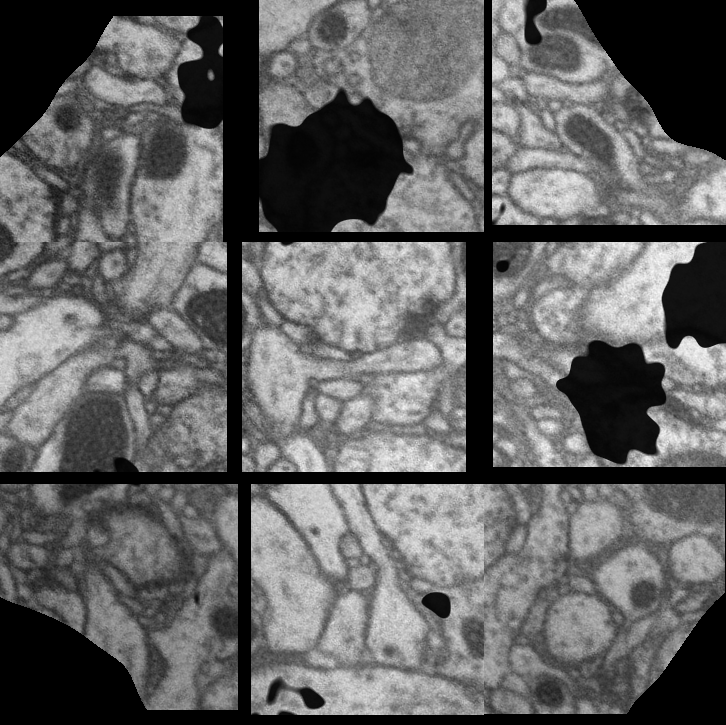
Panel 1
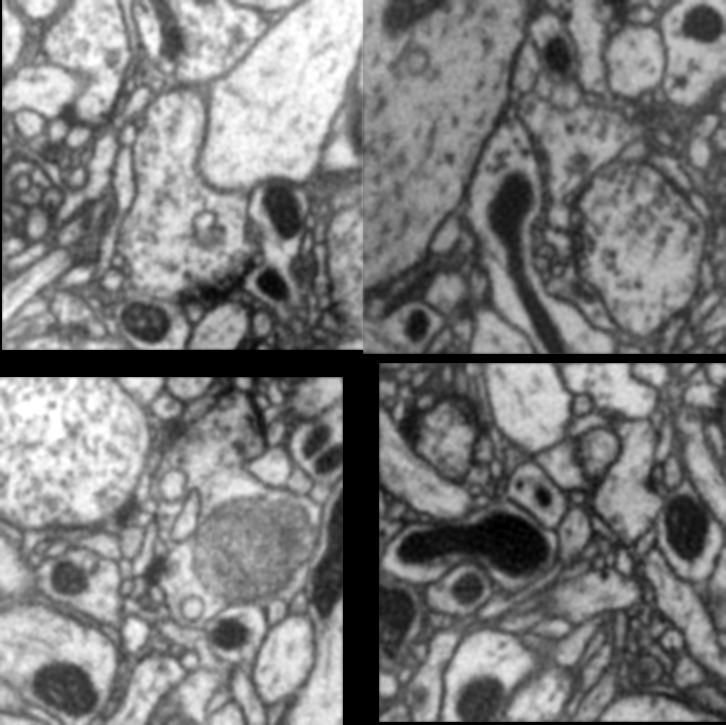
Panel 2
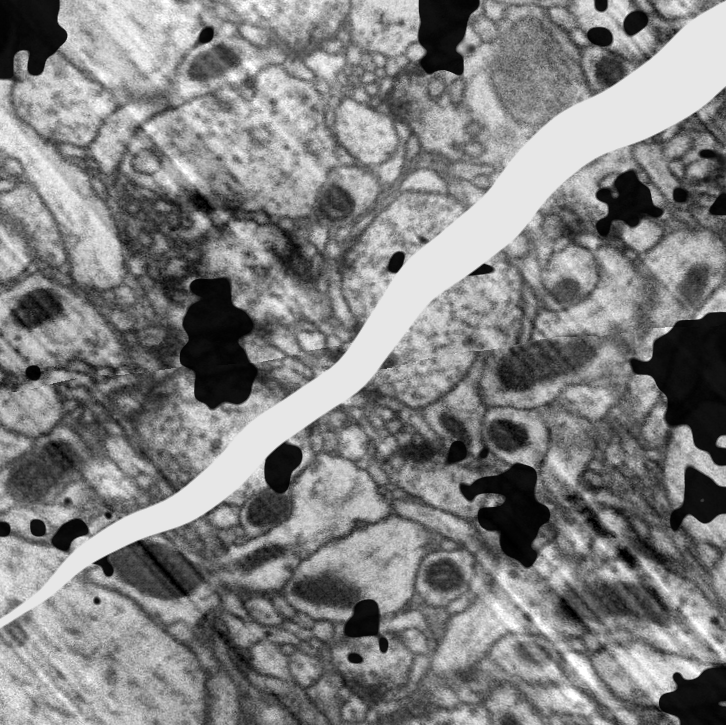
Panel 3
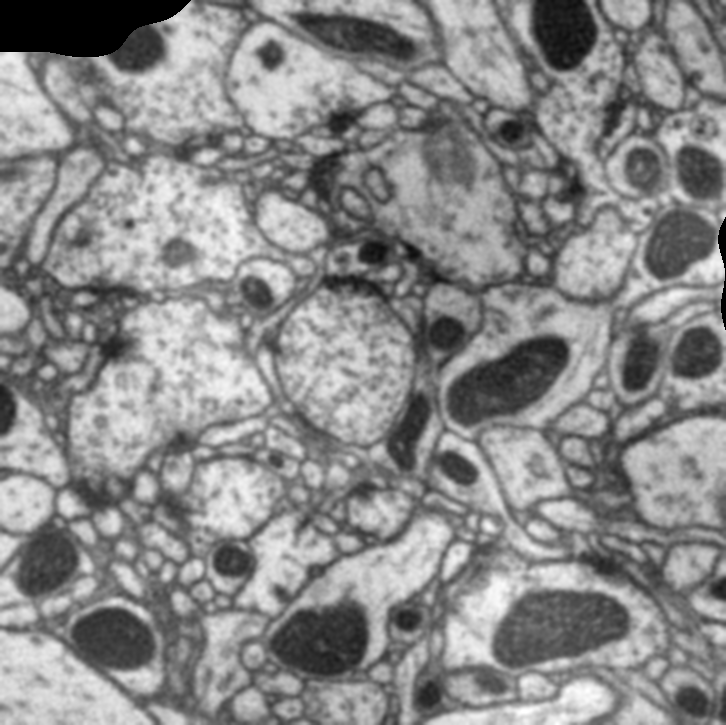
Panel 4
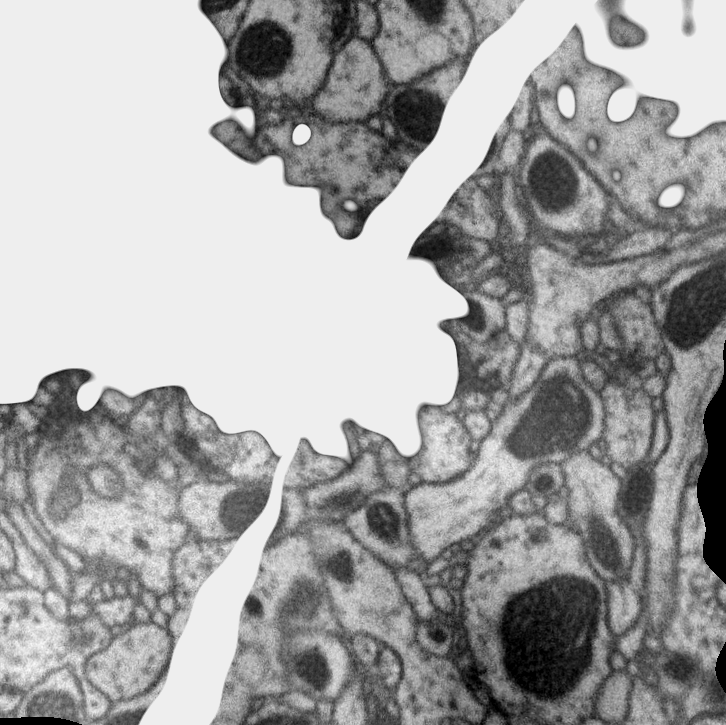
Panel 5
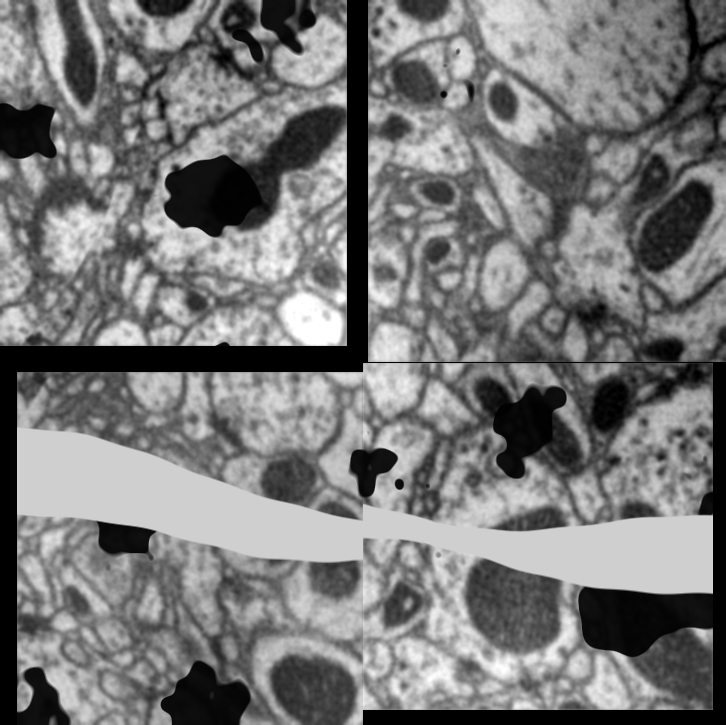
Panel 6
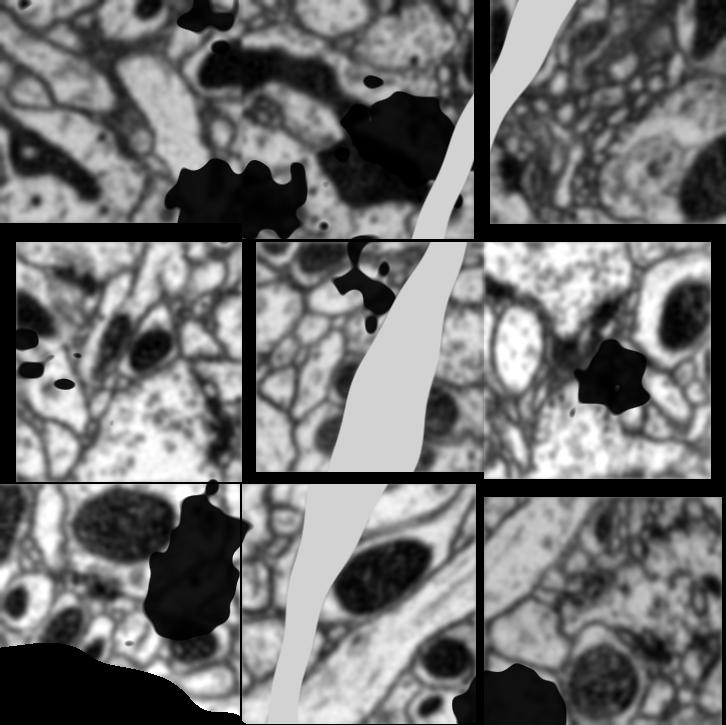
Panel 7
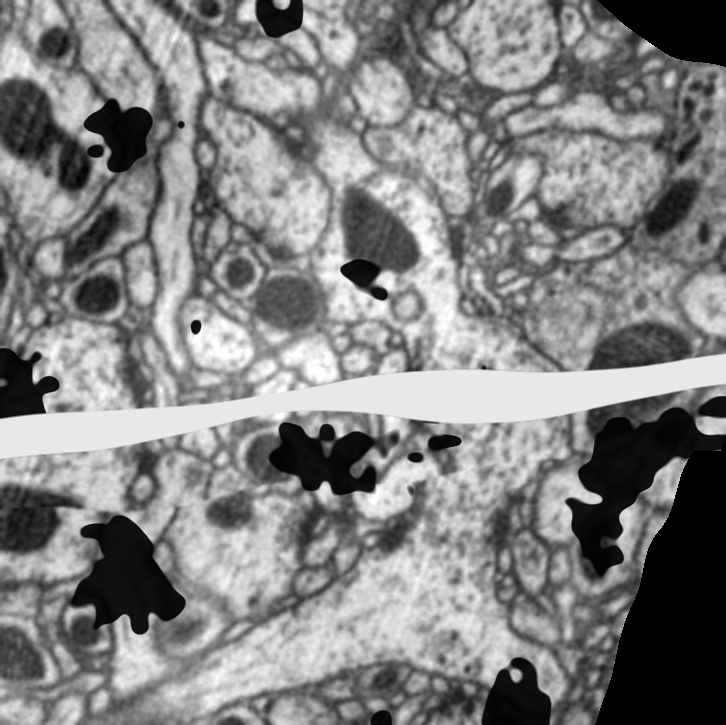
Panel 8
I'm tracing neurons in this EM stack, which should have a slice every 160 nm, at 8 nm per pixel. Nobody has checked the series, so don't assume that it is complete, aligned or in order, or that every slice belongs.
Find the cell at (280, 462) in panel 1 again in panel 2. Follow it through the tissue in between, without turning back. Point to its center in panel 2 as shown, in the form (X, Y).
(506, 194)

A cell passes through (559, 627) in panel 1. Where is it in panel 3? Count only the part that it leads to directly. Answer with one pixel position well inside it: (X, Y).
(31, 406)

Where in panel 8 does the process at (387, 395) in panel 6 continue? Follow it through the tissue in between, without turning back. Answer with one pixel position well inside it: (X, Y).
(218, 343)

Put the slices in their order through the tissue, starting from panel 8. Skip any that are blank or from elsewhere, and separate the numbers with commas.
8, 7, 6, 5, 4, 3, 2, 1

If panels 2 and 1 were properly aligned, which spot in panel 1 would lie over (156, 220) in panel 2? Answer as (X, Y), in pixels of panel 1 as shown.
(592, 310)

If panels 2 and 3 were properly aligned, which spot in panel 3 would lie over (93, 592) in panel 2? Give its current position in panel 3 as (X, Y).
(596, 264)

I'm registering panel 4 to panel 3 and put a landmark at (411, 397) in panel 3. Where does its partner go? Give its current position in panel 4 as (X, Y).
(361, 438)

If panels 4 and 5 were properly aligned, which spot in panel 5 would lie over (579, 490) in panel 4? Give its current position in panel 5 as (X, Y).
(407, 659)

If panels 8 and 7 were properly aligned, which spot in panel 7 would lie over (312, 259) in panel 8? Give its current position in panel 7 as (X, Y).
(313, 210)

